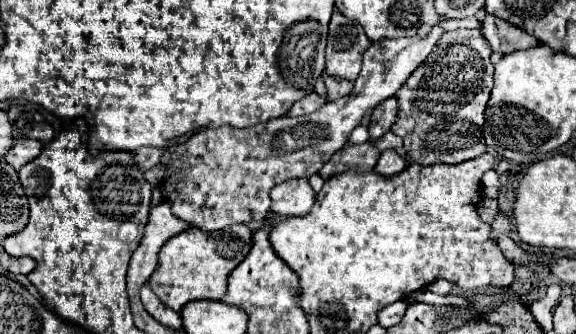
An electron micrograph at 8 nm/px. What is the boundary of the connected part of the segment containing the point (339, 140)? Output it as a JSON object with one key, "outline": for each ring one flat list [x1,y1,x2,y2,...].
{"outline":[[436,24,424,38,412,36,370,44,364,52,364,64,354,82,354,92,334,102,326,102,312,114,300,118,282,116,250,128,222,126,200,130,188,142,178,144,170,154,166,174,160,182,164,202,172,204,172,214,176,218,204,232,264,220,270,212,272,186,284,180,318,174,332,154,346,144,362,116,400,90,406,78,426,60,442,34,444,28]]}

